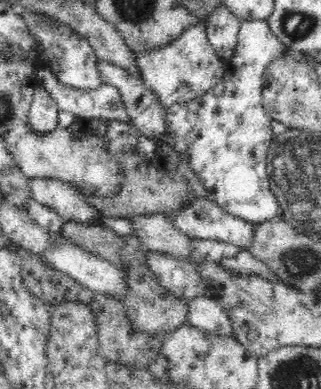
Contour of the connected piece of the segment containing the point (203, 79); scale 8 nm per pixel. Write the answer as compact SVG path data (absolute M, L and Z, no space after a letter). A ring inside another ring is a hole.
M199 21L196 25L185 29L184 33L172 43L160 49L148 49L135 57L144 85L159 97L166 109L176 103L182 105L184 101L192 101L204 95L213 85L220 83L226 65L213 45L210 45L204 21Z

